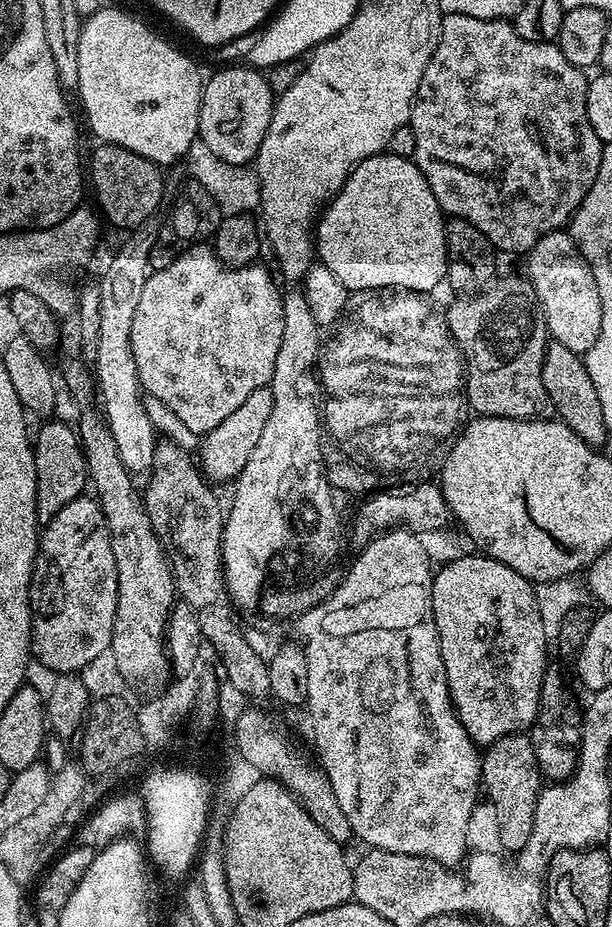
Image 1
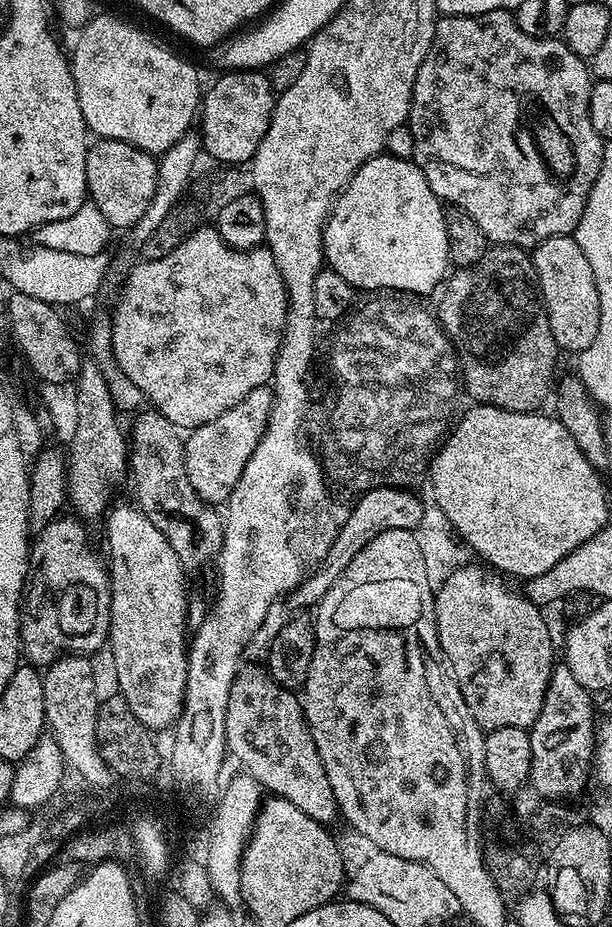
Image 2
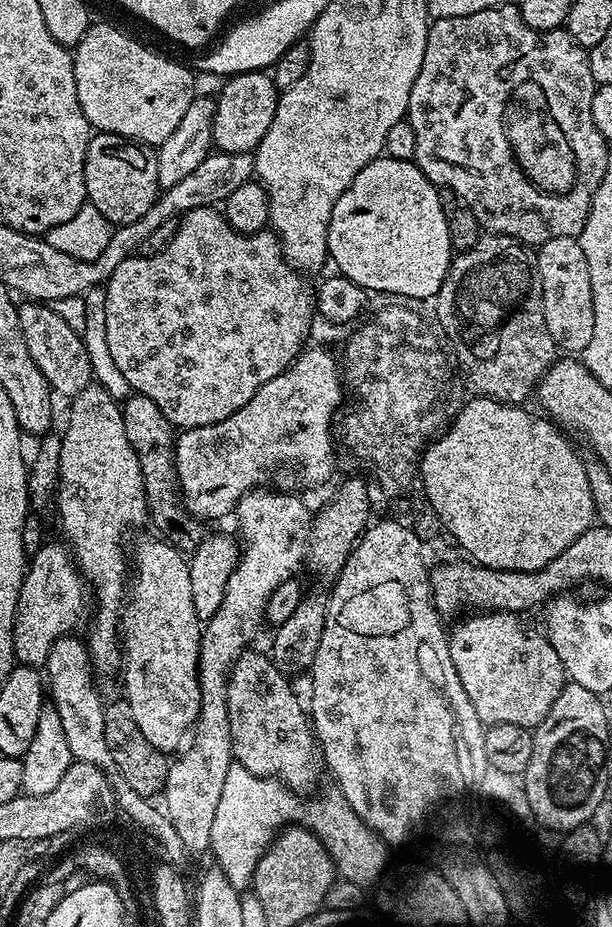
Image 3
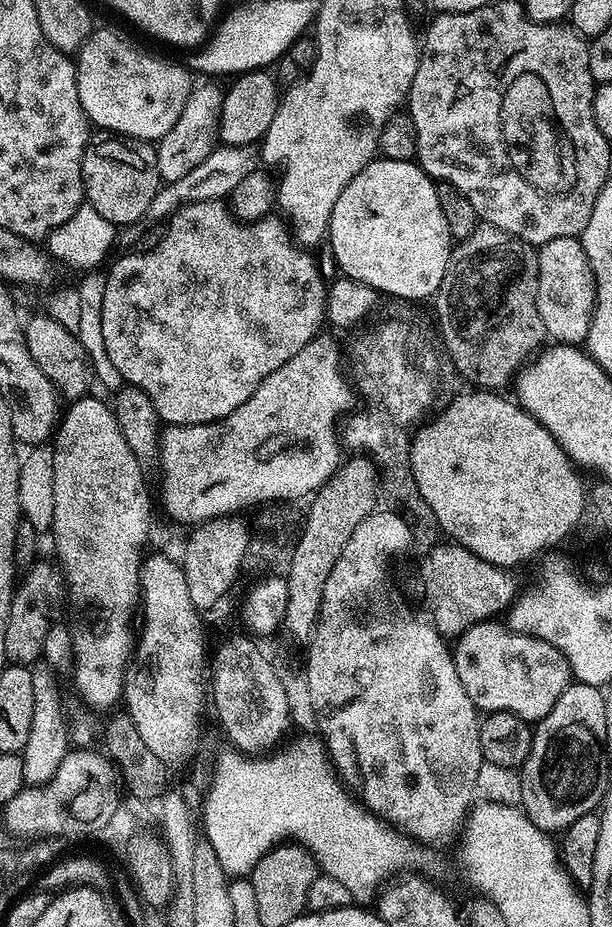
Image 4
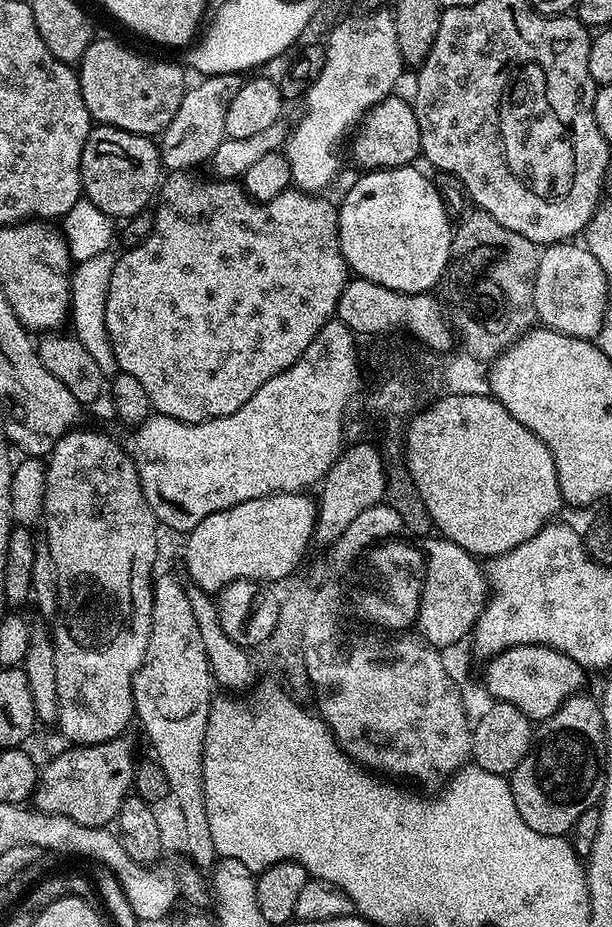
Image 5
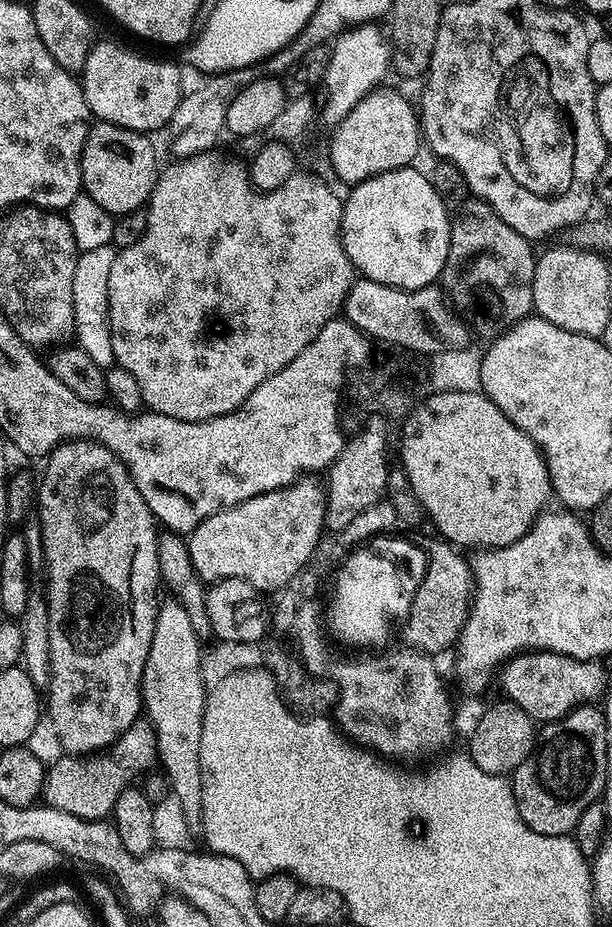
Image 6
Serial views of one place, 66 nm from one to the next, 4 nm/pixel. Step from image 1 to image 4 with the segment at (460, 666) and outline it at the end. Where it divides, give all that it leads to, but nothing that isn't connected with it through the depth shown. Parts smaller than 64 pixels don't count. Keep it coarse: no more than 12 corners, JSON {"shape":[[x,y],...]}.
{"shape":[[478,622],[452,661],[481,713],[539,722],[573,683],[550,642]]}

